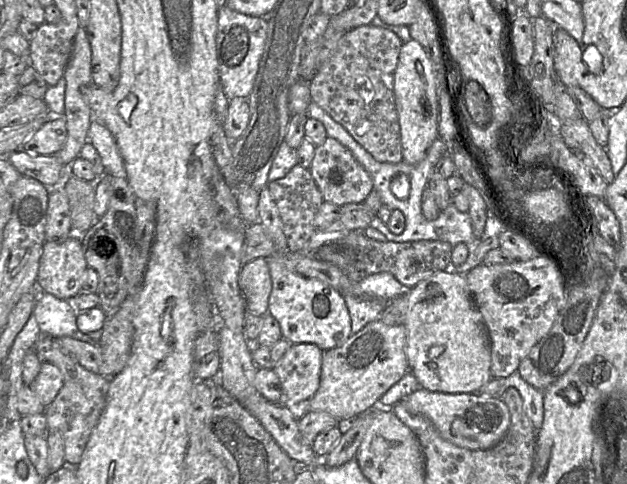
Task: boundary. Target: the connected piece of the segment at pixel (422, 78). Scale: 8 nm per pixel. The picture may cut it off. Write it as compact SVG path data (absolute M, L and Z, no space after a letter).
M411 39L401 46L394 71L394 101L400 126L402 161L409 165L417 164L425 158L437 138L439 103L432 62L416 40Z

